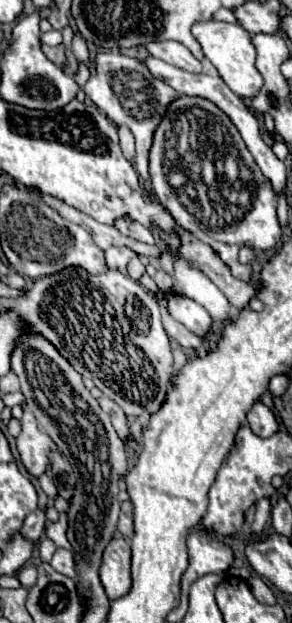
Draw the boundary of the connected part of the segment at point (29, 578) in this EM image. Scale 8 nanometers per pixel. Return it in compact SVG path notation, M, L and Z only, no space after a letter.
M26 565L26 567L22 567L22 569L18 571L18 581L20 581L24 587L28 587L28 589L36 583L36 577L38 577L38 571L36 571L34 565Z

